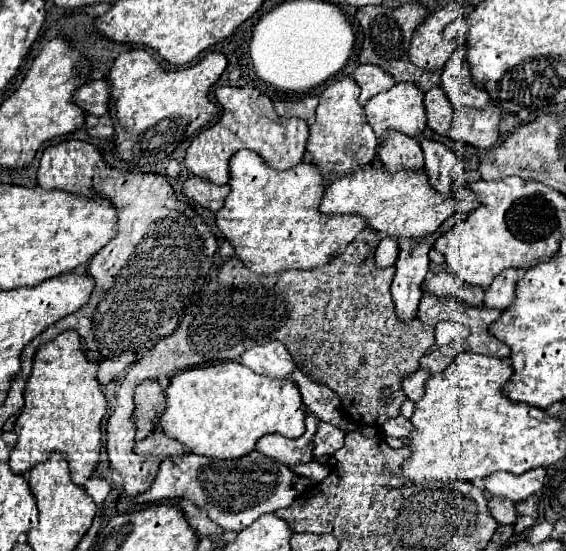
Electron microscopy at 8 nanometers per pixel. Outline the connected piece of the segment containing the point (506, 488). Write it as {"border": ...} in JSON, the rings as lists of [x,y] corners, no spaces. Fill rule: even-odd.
{"border":[[[539,467],[525,472],[521,475],[514,475],[508,472],[496,472],[485,477],[483,483],[485,490],[499,498],[509,498],[513,502],[527,500],[537,490],[541,490],[543,480],[546,477],[546,469]]]}

